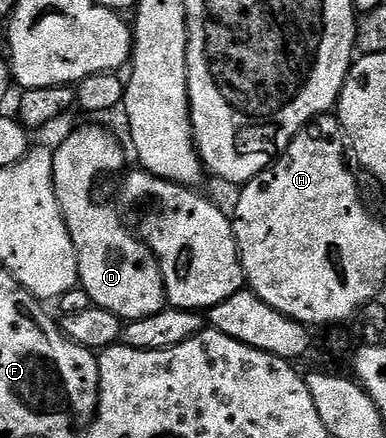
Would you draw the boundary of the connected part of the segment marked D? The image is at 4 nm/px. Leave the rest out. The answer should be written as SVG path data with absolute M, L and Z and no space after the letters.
M82 126L79 130L72 131L59 146L55 145L53 151L54 191L76 252L80 288L88 292L93 305L112 312L117 318L122 319L123 323L144 320L148 316L156 316L156 312L167 309L166 285L162 279L162 269L158 267L158 259L145 242L135 237L123 215L113 205L97 206L94 203L94 185L97 184L98 178L116 173L126 162L121 144L108 131L101 130L98 126Z

